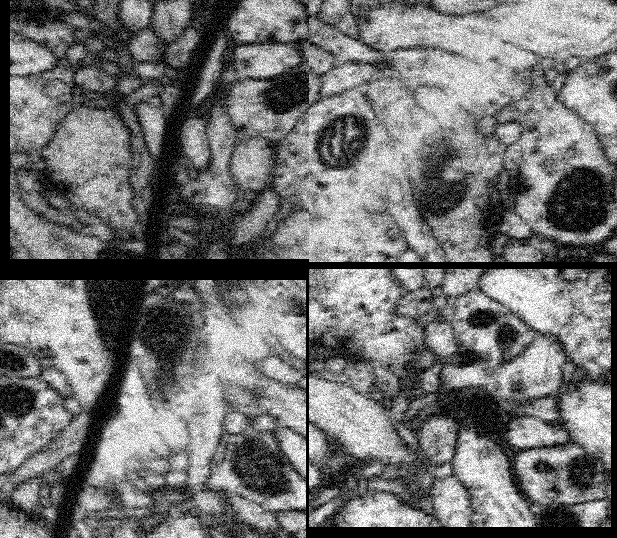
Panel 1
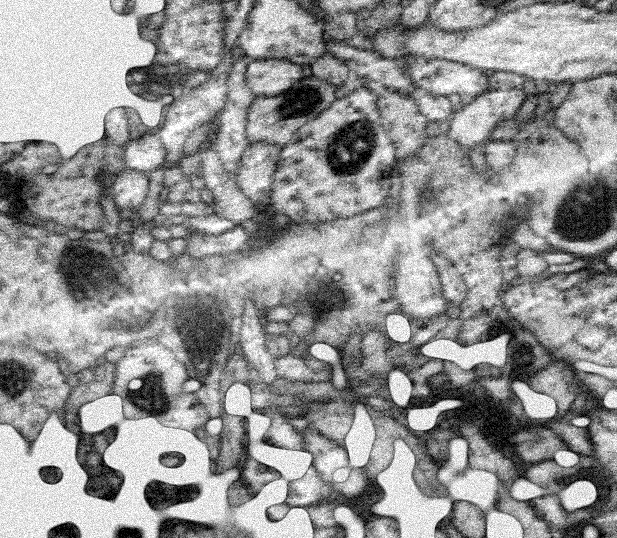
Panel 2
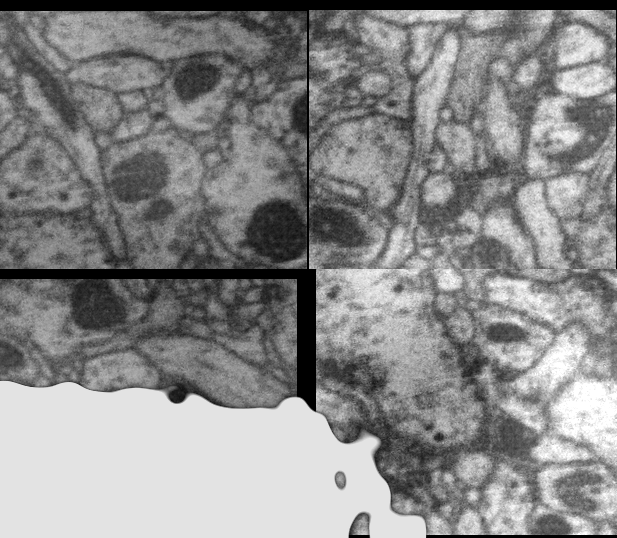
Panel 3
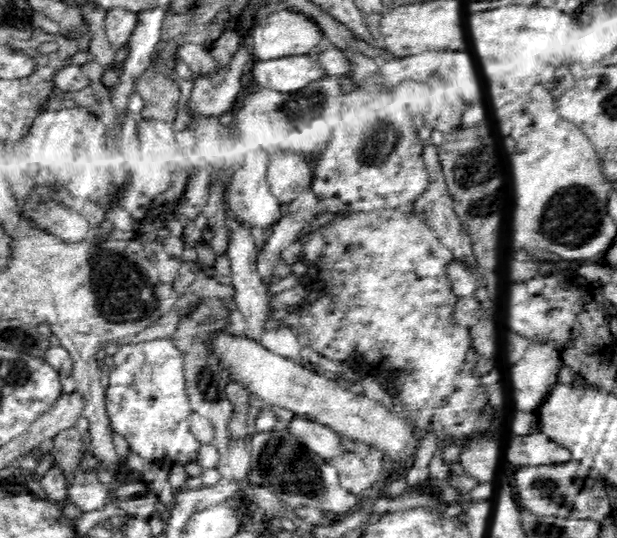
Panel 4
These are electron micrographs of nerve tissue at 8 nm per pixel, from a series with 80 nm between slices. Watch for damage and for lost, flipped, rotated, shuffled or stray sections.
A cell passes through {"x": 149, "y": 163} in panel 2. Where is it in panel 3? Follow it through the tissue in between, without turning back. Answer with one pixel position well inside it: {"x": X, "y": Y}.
{"x": 456, "y": 138}

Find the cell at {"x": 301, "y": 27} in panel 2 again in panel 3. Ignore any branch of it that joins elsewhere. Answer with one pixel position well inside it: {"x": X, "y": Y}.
{"x": 576, "y": 44}

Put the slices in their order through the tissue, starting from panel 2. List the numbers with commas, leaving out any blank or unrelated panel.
2, 1, 4, 3

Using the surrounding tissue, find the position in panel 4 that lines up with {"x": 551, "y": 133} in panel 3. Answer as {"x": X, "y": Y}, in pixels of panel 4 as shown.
{"x": 253, "y": 128}

